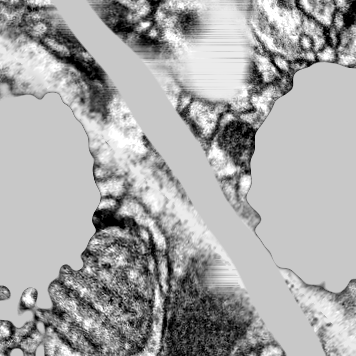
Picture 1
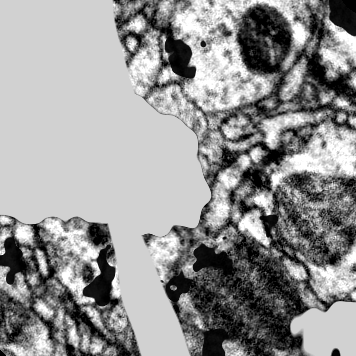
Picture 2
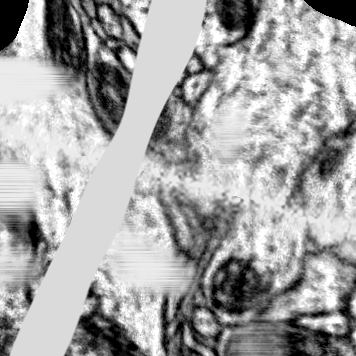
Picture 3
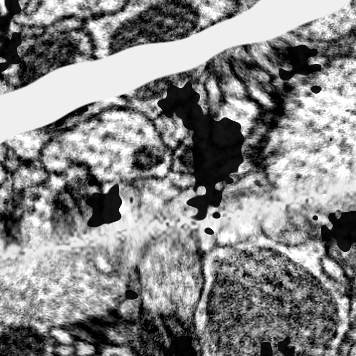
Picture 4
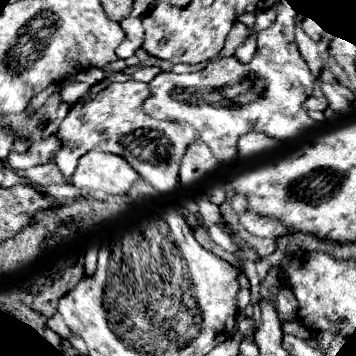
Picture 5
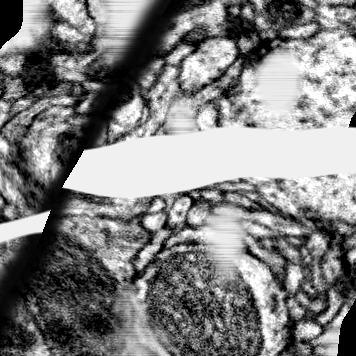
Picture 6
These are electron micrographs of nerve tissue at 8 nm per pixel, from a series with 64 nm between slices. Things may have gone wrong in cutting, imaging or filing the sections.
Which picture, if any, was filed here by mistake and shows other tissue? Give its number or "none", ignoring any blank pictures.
3

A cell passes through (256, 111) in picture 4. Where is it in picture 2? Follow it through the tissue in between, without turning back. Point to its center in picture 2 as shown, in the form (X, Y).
(169, 108)

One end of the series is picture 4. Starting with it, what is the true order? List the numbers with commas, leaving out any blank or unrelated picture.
4, 6, 1, 5, 2

